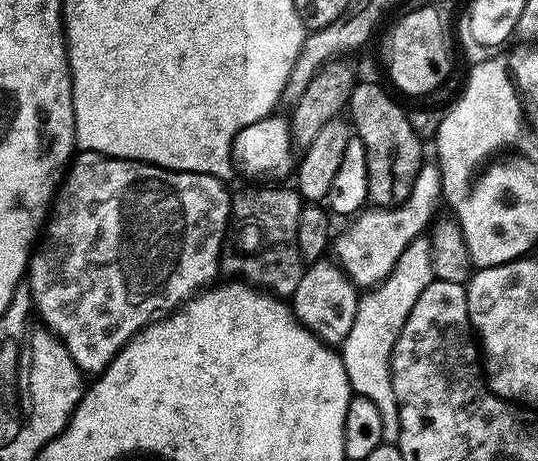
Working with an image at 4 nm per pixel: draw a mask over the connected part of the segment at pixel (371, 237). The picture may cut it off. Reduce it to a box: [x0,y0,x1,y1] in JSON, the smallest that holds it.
[334,162,442,289]

